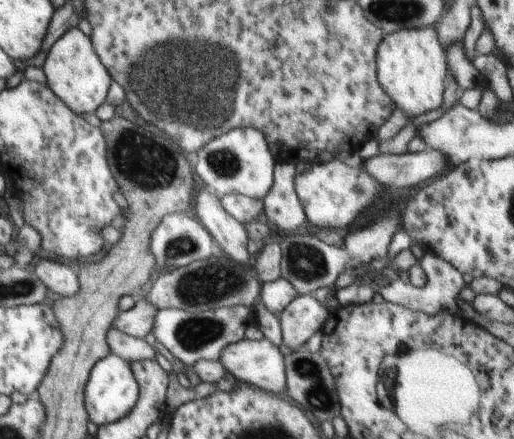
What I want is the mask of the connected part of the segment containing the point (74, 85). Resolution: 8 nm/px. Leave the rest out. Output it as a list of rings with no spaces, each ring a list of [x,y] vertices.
[[[70,27],[58,40],[54,41],[42,68],[46,75],[48,86],[58,98],[62,99],[77,114],[94,113],[100,108],[102,102],[107,100],[112,77],[96,54],[91,38],[84,34],[79,27]]]

